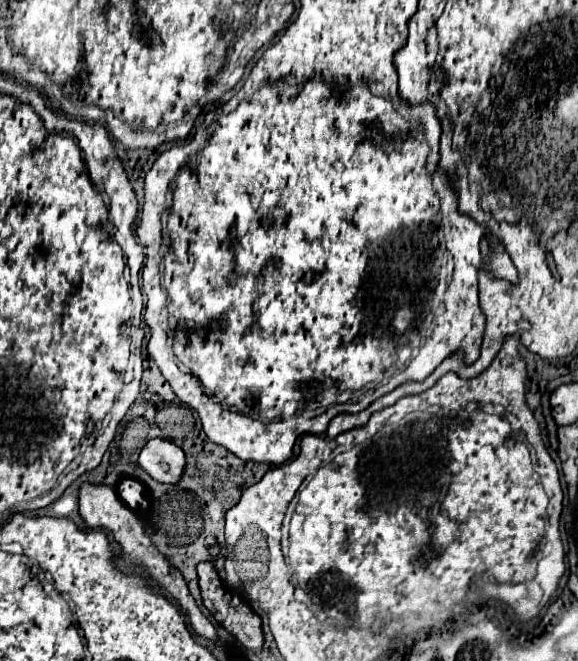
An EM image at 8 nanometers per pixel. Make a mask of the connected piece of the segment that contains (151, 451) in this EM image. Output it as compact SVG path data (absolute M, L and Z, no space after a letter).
M153 438L139 452L139 466L157 482L175 484L185 468L183 450L171 440Z

